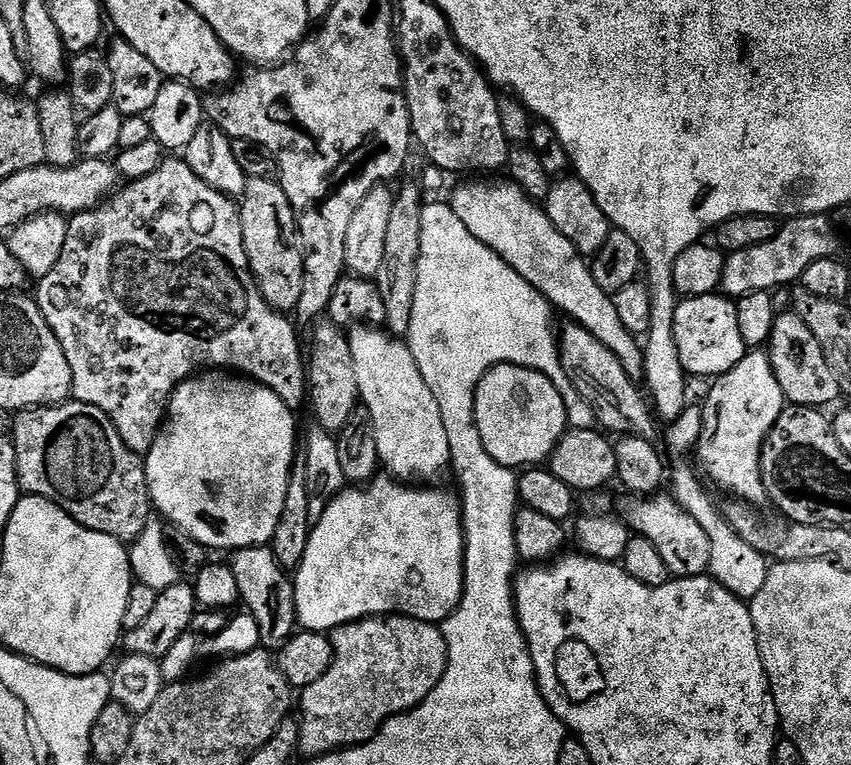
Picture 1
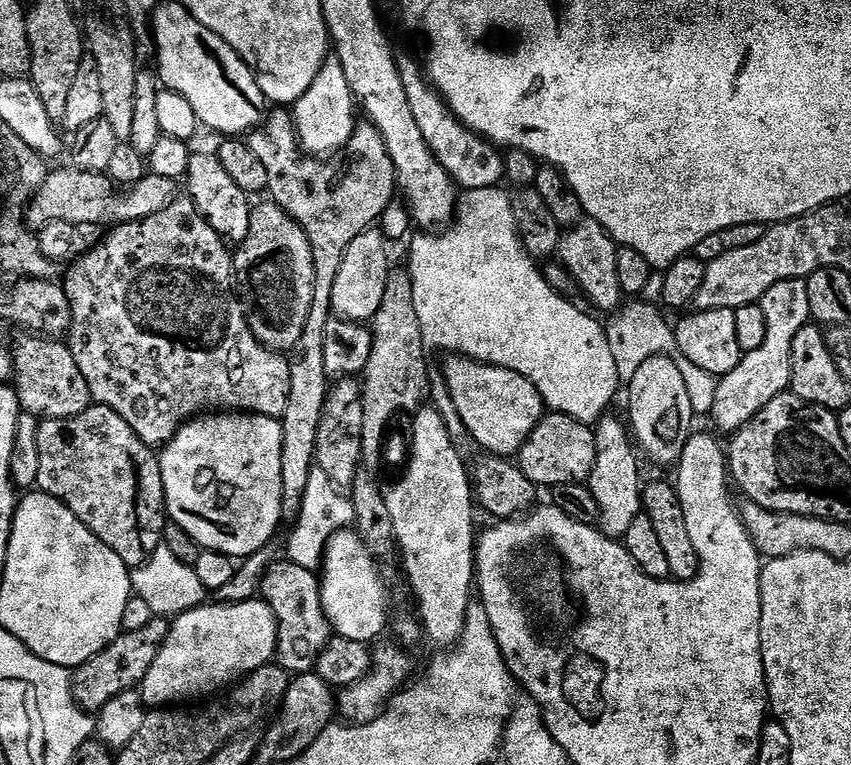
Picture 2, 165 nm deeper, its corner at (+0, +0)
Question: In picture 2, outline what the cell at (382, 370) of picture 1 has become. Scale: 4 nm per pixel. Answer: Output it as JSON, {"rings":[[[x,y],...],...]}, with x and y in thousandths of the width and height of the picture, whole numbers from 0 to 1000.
{"rings":[[[498,531],[492,535],[483,545],[484,549],[484,592],[479,596],[479,613],[475,617],[475,624],[467,630],[459,639],[452,642],[451,655],[458,665],[458,678],[463,681],[463,698],[465,699],[465,715],[469,725],[475,725],[475,748],[479,752],[479,763],[484,767],[484,774],[489,778],[489,784],[494,788],[494,801],[491,809],[496,817],[496,826],[499,833],[503,831],[512,842],[526,842],[522,844],[533,844],[541,837],[541,831],[545,827],[545,814],[548,813],[548,797],[557,788],[557,759],[559,757],[559,708],[562,705],[559,690],[559,669],[557,663],[557,644],[555,642],[555,631],[552,629],[552,617],[545,612],[545,601],[542,587],[533,583],[533,578],[529,573],[529,567],[524,562],[524,552],[519,546],[519,541],[514,539],[511,532]]]}

